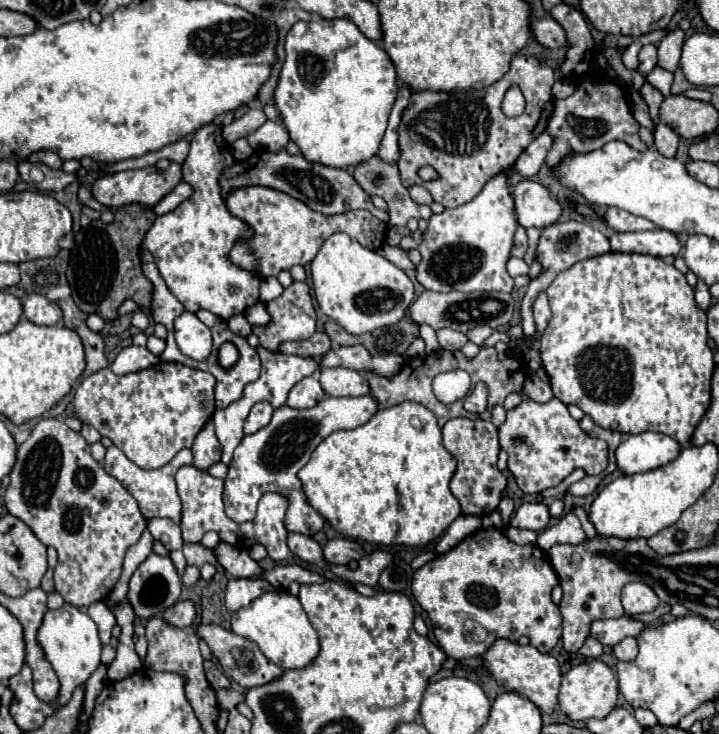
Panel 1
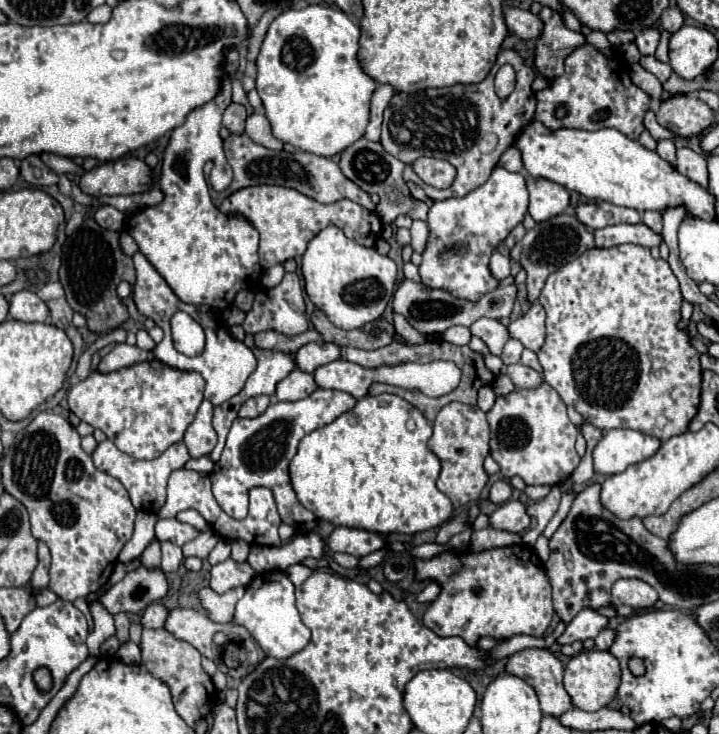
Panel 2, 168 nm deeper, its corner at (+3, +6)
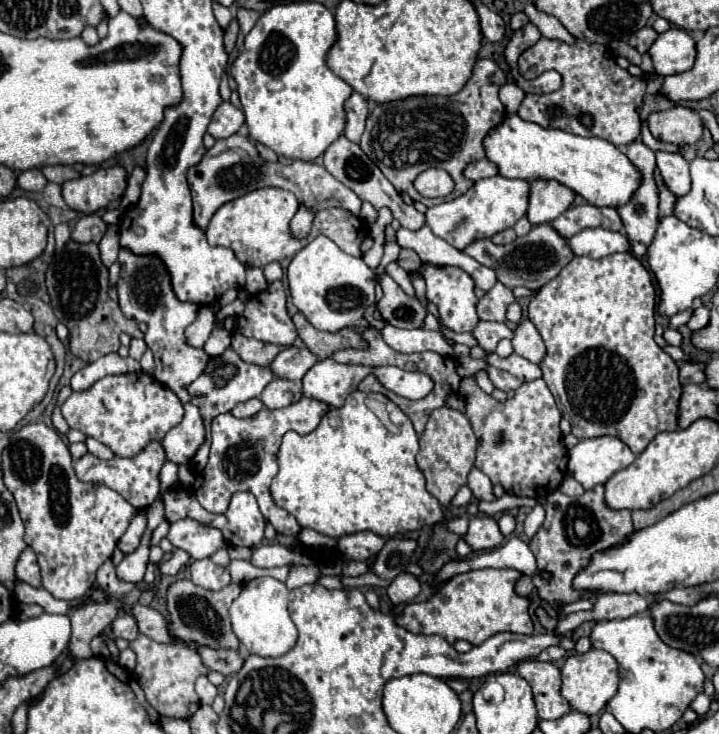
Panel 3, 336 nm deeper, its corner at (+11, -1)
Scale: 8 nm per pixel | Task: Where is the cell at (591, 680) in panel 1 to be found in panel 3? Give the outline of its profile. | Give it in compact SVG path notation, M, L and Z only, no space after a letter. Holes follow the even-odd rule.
M589 649L587 653L571 655L565 665L561 667L561 677L563 677L563 687L561 695L569 701L569 705L585 715L595 715L599 713L607 701L617 693L619 685L619 665L613 655L609 655L603 649Z

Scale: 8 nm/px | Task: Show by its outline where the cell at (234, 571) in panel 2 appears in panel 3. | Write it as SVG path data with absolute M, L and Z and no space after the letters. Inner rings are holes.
M211 559L193 561L189 565L189 573L191 573L193 583L197 583L199 587L211 589L211 591L219 591L231 583L229 571L221 565L215 565Z

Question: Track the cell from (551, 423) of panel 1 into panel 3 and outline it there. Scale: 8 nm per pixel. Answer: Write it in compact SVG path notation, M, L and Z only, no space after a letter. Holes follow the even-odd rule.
M463 377L459 395L465 397L465 415L479 439L475 467L481 469L491 479L493 485L501 485L505 489L505 493L525 495L525 491L529 491L529 495L541 497L561 483L561 479L565 477L565 471L567 471L567 449L563 445L563 435L559 429L561 413L543 379L521 383L521 387L515 391L515 395L511 399L507 399L505 403L501 403L501 401L493 399L491 395L487 395L483 389L479 389L479 385L475 383L475 377Z

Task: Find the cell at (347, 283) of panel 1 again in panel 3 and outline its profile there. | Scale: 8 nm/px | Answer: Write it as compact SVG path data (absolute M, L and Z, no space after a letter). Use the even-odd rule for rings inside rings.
M315 237L303 247L287 267L287 281L293 305L319 331L339 331L343 327L367 327L363 311L375 303L373 271L361 257L351 257L341 251L329 237Z

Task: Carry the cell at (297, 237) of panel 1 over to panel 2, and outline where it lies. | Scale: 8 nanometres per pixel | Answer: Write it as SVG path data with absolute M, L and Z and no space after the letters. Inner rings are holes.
M249 186L233 192L219 206L225 214L243 214L261 234L259 258L261 266L267 270L273 264L283 264L289 258L297 258L307 250L307 244L327 226L339 226L347 238L363 244L375 246L381 236L381 220L375 212L351 202L339 200L333 204L319 204L301 192L285 186Z

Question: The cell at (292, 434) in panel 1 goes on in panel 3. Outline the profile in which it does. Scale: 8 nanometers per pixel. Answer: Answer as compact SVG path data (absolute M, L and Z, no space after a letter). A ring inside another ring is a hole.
M301 397L297 403L289 407L275 411L261 409L257 415L249 419L237 419L231 413L217 415L217 419L213 419L211 425L209 461L205 469L197 475L193 485L193 491L197 491L197 501L211 513L225 513L233 493L249 491L255 495L263 517L275 527L275 531L287 537L295 537L301 531L299 523L285 509L277 507L269 493L271 479L277 475L277 449L287 431L297 431L301 435L311 433L319 425L327 409L329 407L317 399Z

